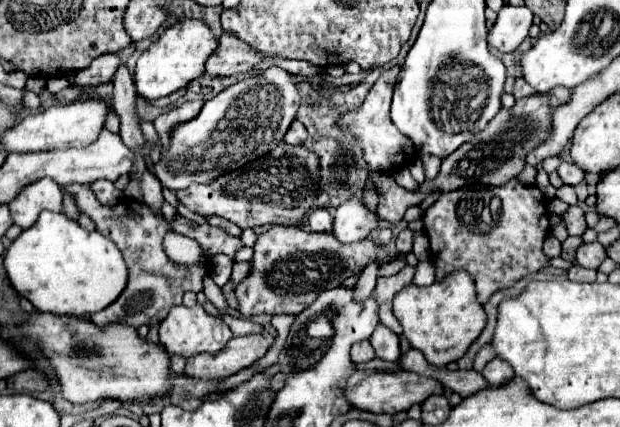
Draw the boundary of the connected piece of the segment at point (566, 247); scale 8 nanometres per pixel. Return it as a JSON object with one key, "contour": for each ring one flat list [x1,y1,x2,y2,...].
{"contour":[[569,236,569,238,563,242,563,254,561,254,561,258,573,262,579,244,583,244,583,238,573,238,573,236]]}

